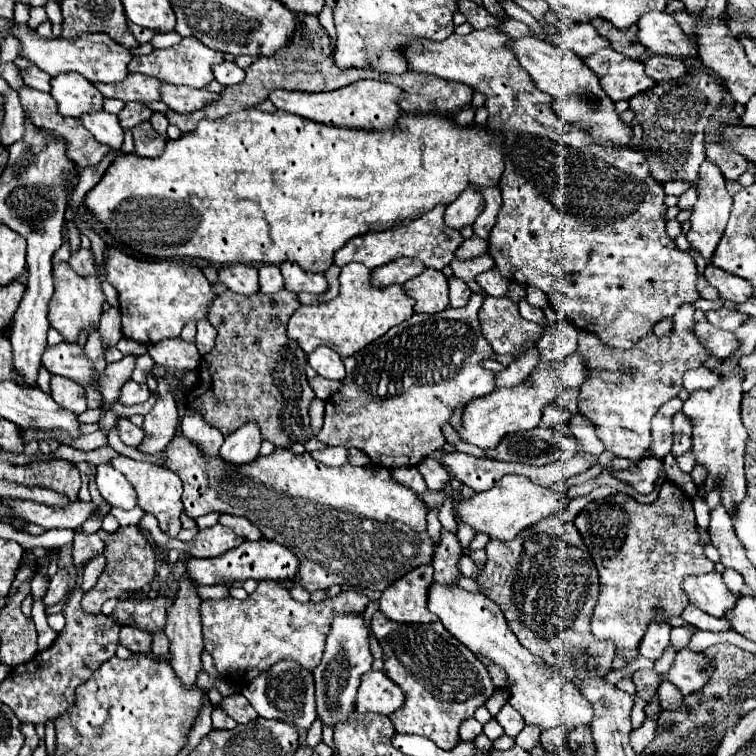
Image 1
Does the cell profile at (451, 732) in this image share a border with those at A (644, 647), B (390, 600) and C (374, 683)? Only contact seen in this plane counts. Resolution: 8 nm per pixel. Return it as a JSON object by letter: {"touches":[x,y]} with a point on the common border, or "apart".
{"A":"apart","B":{"touches":[404,623]},"C":{"touches":[399,689]}}

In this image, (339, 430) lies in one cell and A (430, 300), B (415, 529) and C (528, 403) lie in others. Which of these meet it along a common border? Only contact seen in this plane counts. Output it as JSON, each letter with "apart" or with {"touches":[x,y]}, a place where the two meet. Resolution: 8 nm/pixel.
{"A":{"touches":[430,313]},"B":{"touches":[383,467]},"C":{"touches":[479,397]}}

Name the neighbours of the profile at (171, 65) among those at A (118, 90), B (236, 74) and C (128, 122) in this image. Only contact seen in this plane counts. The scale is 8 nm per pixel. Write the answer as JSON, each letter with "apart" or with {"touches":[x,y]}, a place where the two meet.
{"A":{"touches":[147,75]},"B":{"touches":[214,65]},"C":"apart"}

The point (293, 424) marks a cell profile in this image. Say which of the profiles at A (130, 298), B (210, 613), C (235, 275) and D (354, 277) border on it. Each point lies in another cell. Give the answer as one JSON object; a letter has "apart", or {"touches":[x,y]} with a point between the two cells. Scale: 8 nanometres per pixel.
{"A":{"touches":[208,307]},"B":"apart","C":{"touches":[242,293]},"D":{"touches":[292,339]}}

